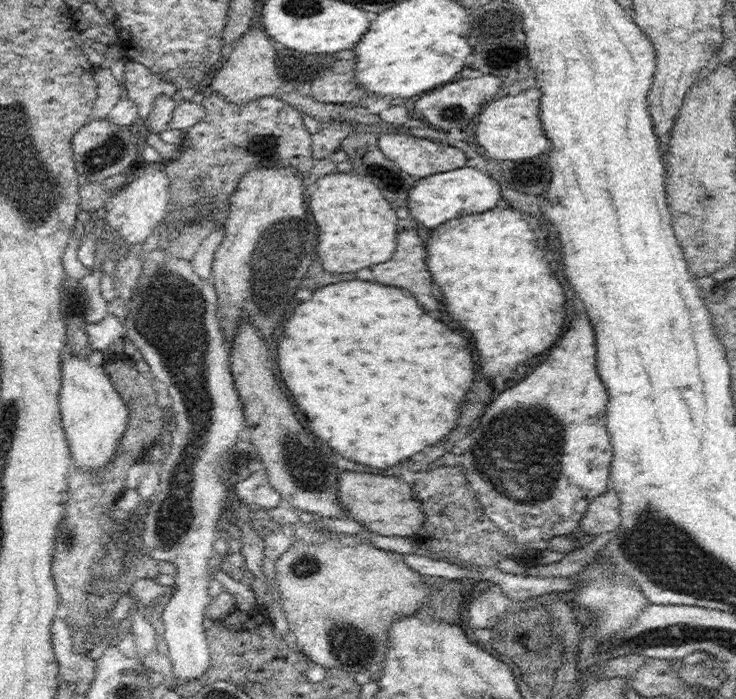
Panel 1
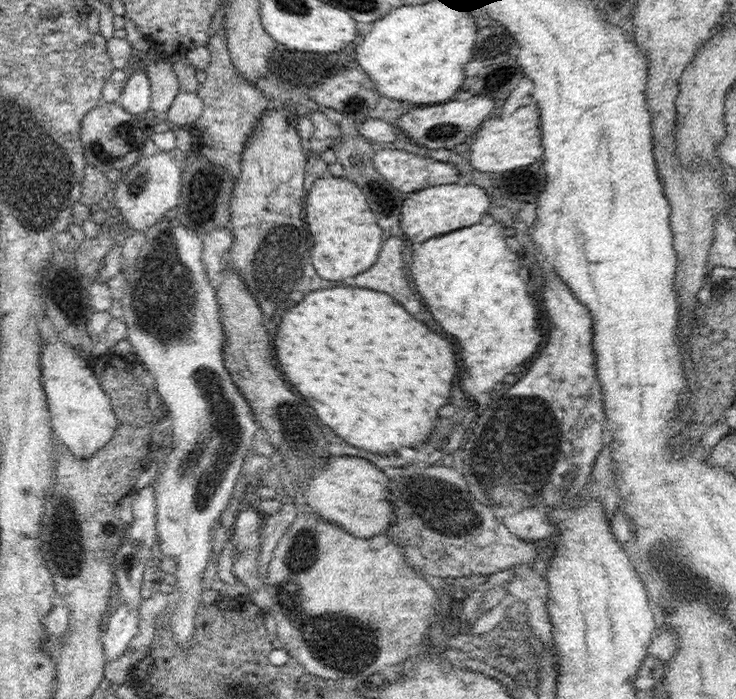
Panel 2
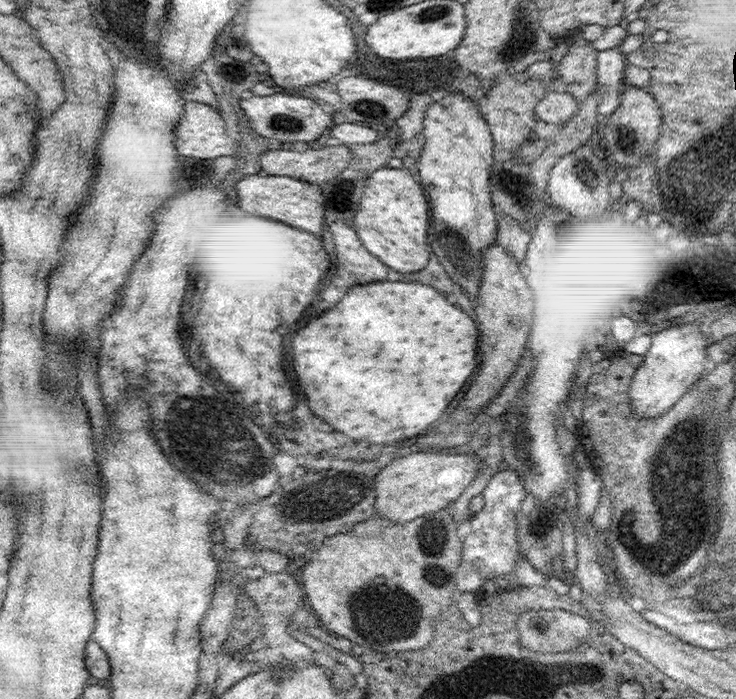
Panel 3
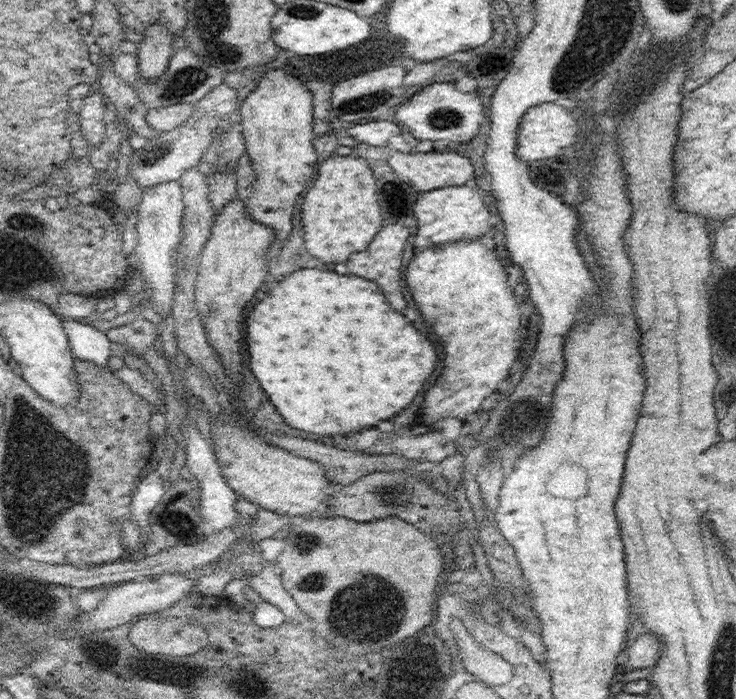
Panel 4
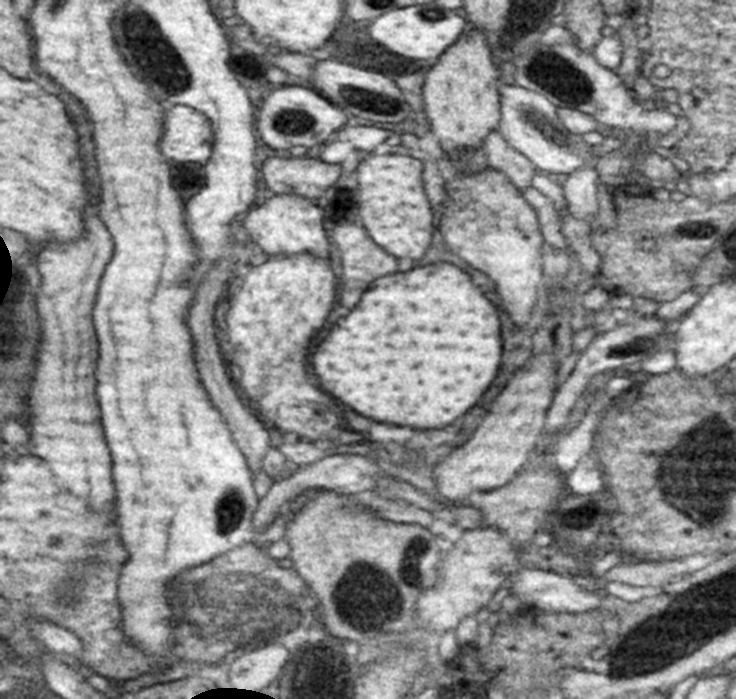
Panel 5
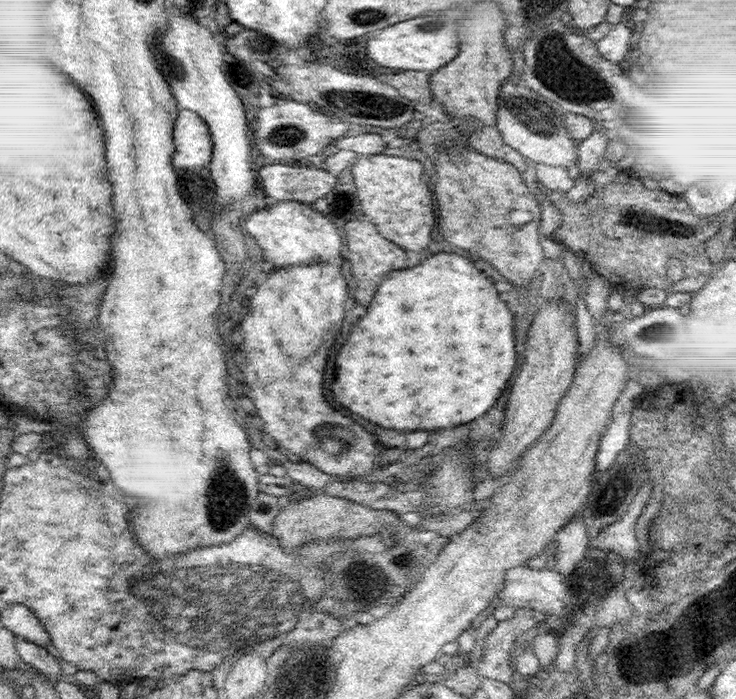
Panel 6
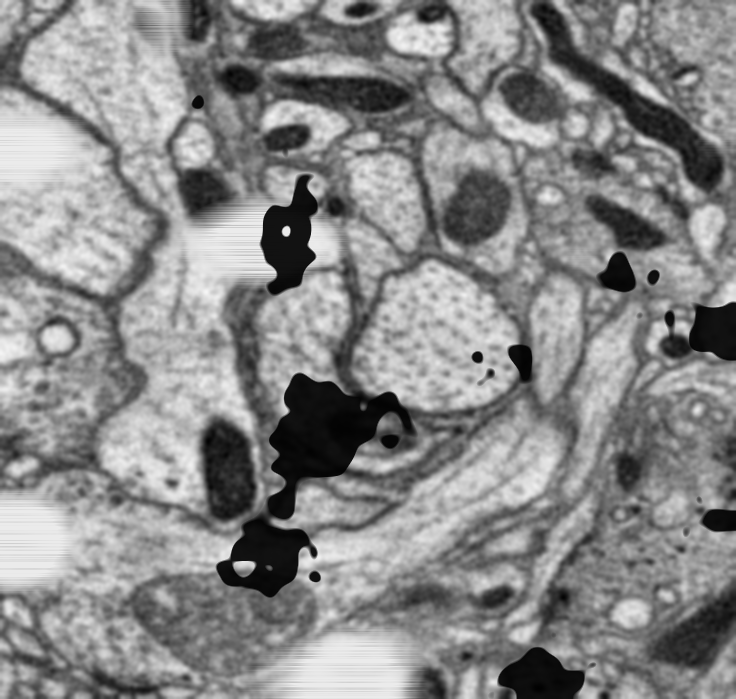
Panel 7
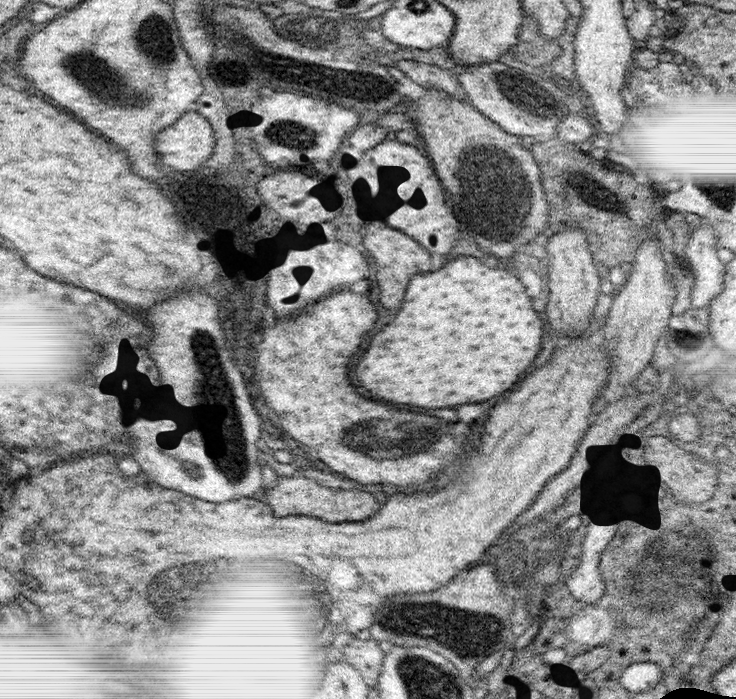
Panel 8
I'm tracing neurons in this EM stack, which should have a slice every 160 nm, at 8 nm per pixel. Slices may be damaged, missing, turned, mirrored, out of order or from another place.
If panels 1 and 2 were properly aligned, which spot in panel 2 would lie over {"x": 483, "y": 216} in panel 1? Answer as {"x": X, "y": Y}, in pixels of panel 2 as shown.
{"x": 468, "y": 224}

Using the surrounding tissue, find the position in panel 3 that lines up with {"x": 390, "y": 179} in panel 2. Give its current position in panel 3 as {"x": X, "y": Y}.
{"x": 336, "y": 169}

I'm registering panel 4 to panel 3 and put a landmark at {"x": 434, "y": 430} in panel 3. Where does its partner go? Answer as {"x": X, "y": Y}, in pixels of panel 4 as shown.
{"x": 300, "y": 435}

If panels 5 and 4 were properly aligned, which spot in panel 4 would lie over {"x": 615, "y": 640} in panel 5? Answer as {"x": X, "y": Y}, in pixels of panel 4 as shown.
{"x": 120, "y": 640}

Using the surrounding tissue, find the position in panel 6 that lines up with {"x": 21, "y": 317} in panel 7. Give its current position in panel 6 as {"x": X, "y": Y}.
{"x": 17, "y": 320}

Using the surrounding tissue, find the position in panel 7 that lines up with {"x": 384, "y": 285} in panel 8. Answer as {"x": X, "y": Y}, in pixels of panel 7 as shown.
{"x": 367, "y": 278}

